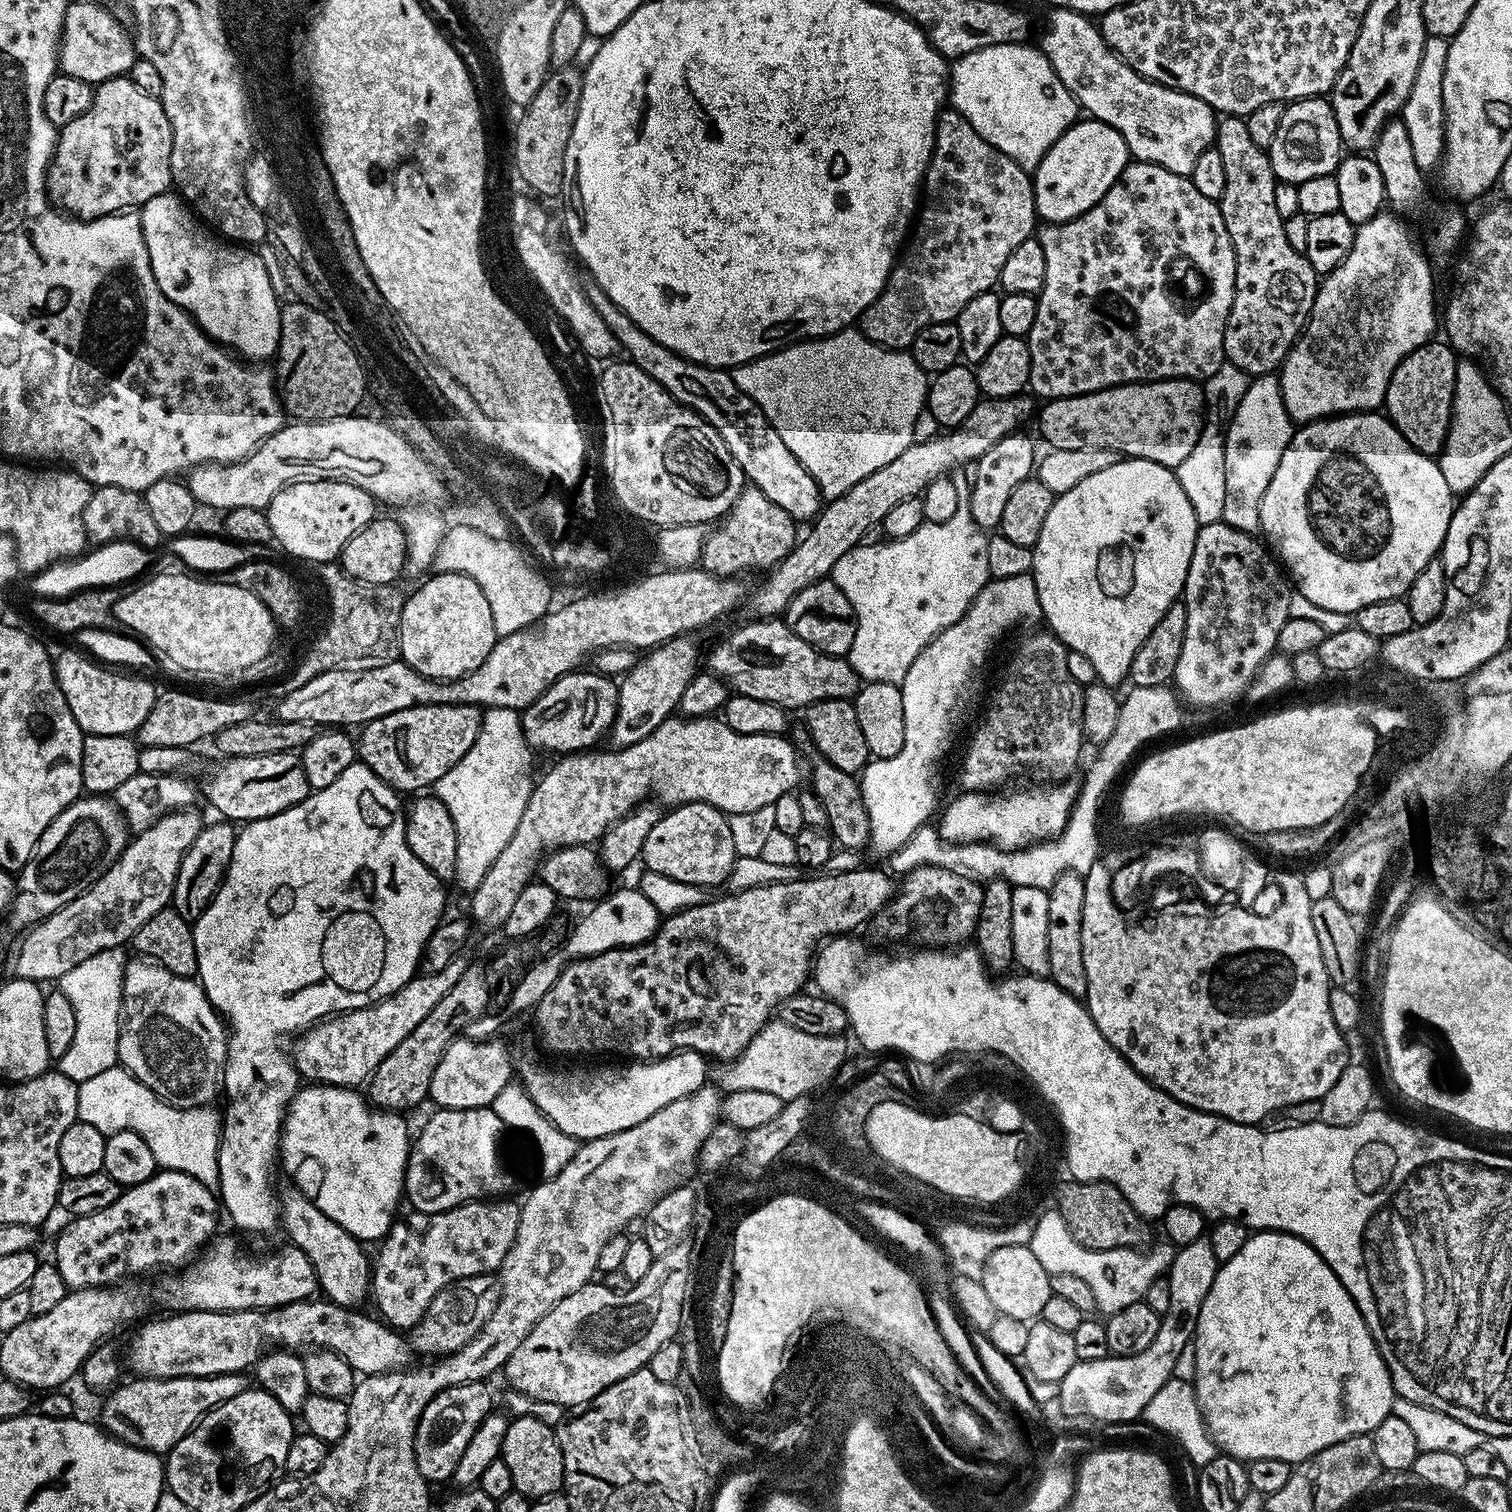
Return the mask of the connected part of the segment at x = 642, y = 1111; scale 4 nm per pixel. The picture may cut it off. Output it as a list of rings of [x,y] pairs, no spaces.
[[[673,1052],[658,1060],[621,1064],[621,1068],[532,1068],[522,1077],[522,1083],[554,1126],[578,1142],[587,1142],[646,1122],[662,1106],[693,1096],[705,1087],[708,1076],[705,1057],[699,1052]]]

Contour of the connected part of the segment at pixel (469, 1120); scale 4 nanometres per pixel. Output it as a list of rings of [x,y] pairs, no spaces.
[[[491,1107],[487,1108],[442,1108],[433,1111],[433,1116],[424,1124],[424,1129],[420,1132],[420,1137],[415,1137],[408,1154],[408,1173],[404,1175],[404,1190],[406,1200],[412,1203],[411,1207],[418,1212],[445,1212],[451,1208],[457,1208],[460,1204],[467,1204],[473,1200],[481,1198],[496,1198],[501,1194],[508,1194],[516,1184],[516,1168],[512,1165],[510,1157],[504,1153],[504,1132],[506,1125],[498,1118],[498,1114],[493,1112]]]

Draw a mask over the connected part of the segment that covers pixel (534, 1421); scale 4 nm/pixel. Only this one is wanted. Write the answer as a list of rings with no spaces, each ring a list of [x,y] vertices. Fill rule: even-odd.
[[[518,1416],[509,1423],[506,1430],[506,1438],[500,1447],[500,1459],[506,1462],[510,1469],[510,1478],[515,1491],[523,1496],[535,1498],[537,1496],[549,1496],[552,1492],[558,1492],[564,1486],[564,1455],[560,1449],[560,1443],[556,1437],[556,1429],[545,1422],[532,1416]]]

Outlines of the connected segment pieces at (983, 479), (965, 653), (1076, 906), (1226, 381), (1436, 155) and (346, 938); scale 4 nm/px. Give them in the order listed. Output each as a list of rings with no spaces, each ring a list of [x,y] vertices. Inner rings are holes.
[[[1023,431],[1011,432],[1006,438],[1002,438],[986,454],[982,454],[979,460],[975,461],[976,477],[970,481],[972,493],[968,499],[970,514],[974,522],[985,530],[996,530],[1000,527],[1002,509],[1006,507],[1010,493],[1018,482],[1029,479],[1033,475],[1034,465],[1038,460],[1038,451],[1032,445],[1032,440],[1028,436],[1023,436]]]
[[[1018,574],[1018,578],[989,579],[986,587],[966,610],[964,617],[954,622],[954,626],[937,634],[936,639],[921,650],[918,658],[914,658],[914,666],[906,670],[906,678],[900,685],[906,714],[906,742],[902,742],[902,750],[898,750],[894,758],[869,759],[859,777],[862,798],[866,802],[866,814],[870,818],[867,843],[870,848],[872,844],[874,851],[884,852],[883,854],[897,852],[918,829],[925,827],[929,821],[927,819],[940,800],[940,763],[947,758],[948,751],[956,740],[956,731],[959,730],[960,723],[967,718],[968,711],[980,692],[980,671],[988,660],[988,647],[992,640],[1006,635],[1023,620],[1040,619],[1038,590],[1030,574]]]
[[[1063,872],[1058,882],[1047,889],[1047,894],[1050,910],[1047,913],[1046,950],[1050,950],[1050,978],[1072,996],[1087,997],[1086,965],[1082,962],[1082,898],[1086,898],[1083,875]]]
[[[1227,362],[1221,364],[1210,379],[1203,381],[1206,411],[1200,437],[1198,442],[1194,442],[1194,450],[1190,450],[1190,454],[1186,454],[1186,458],[1182,458],[1182,462],[1174,469],[1182,490],[1186,490],[1186,498],[1190,498],[1190,506],[1194,506],[1197,525],[1223,521],[1226,506],[1226,434],[1249,383],[1250,378],[1246,373]]]
[[[1428,36],[1422,46],[1422,62],[1418,62],[1418,74],[1414,74],[1414,86],[1402,109],[1406,134],[1410,134],[1410,146],[1414,149],[1414,162],[1421,170],[1439,165],[1444,153],[1444,103],[1442,102],[1442,78],[1446,78],[1446,54],[1448,40],[1442,36]]]
[[[357,762],[346,766],[346,770],[342,770],[342,774],[334,782],[330,782],[330,786],[309,791],[302,802],[282,810],[282,814],[245,823],[239,829],[234,854],[228,864],[228,871],[224,873],[220,889],[214,894],[204,913],[192,924],[198,983],[230,1029],[227,1033],[228,1058],[224,1061],[222,1081],[223,1095],[228,1095],[228,1109],[223,1109],[222,1112],[218,1196],[222,1201],[223,1211],[225,1208],[229,1218],[244,1232],[272,1232],[278,1228],[278,1196],[275,1191],[272,1193],[272,1175],[275,1174],[276,1168],[278,1172],[278,1157],[281,1155],[280,1131],[284,1129],[284,1114],[302,1084],[302,1077],[296,1070],[289,1049],[288,1052],[284,1049],[284,1036],[295,1037],[327,1017],[352,1012],[355,1008],[367,1008],[369,1004],[377,1004],[387,996],[393,996],[417,975],[420,956],[424,952],[426,942],[432,931],[442,923],[442,917],[445,915],[445,885],[411,853],[404,837],[405,813],[402,811],[402,804],[400,808],[399,799],[401,800],[401,797],[396,789],[379,780],[374,770]]]

